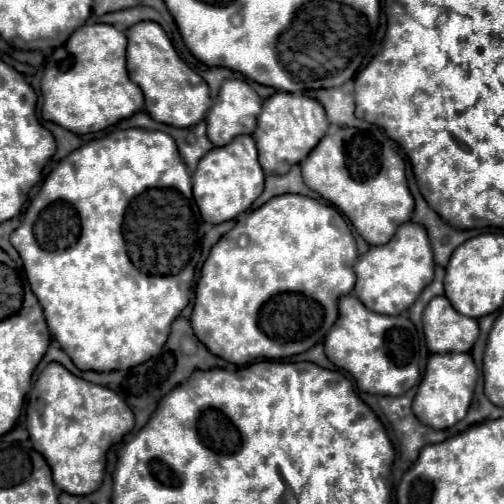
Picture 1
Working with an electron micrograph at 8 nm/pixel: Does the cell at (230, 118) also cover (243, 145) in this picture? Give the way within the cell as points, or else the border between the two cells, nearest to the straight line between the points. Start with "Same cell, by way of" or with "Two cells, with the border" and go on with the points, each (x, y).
Two cells, with the border (214, 147), (221, 147), (225, 144), (229, 144), (229, 142), (231, 142), (231, 140), (234, 140), (237, 136), (252, 135)

